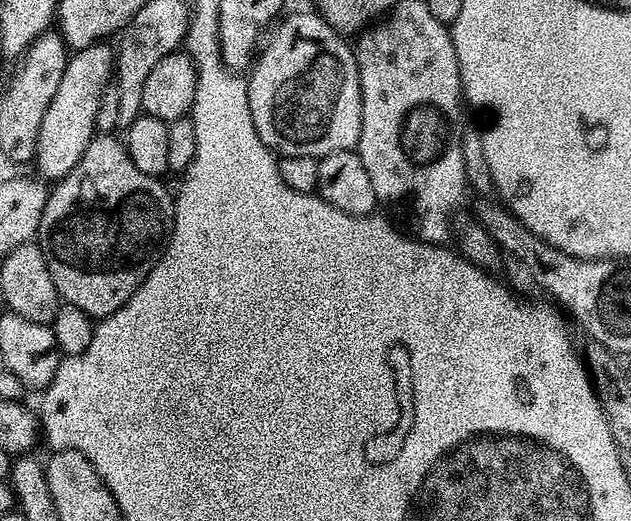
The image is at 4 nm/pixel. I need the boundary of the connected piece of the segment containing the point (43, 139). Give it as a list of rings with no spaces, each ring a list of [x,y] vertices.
[[[108,44],[87,46],[69,57],[66,72],[62,72],[62,84],[58,84],[58,92],[54,92],[54,100],[50,100],[50,108],[46,108],[46,116],[42,116],[42,128],[38,132],[34,166],[40,169],[41,179],[65,178],[82,160],[82,152],[86,152],[97,133],[100,97],[112,81],[112,50]]]

